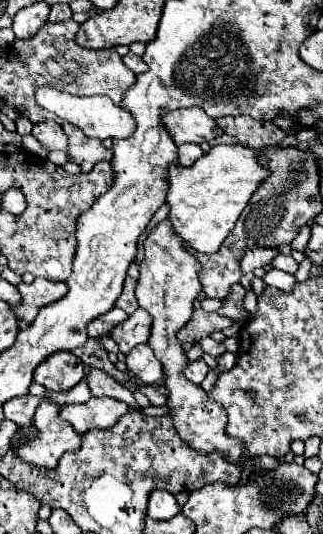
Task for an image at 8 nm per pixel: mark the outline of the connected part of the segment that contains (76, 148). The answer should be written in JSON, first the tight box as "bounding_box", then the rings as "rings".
{"bounding_box":[62,121,112,171],"rings":[[[64,121],[62,127],[68,135],[70,161],[78,163],[82,167],[82,171],[90,171],[92,165],[96,165],[98,161],[110,161],[112,159],[112,151],[104,149],[100,139],[86,137],[80,129],[76,129],[76,125],[72,125],[68,121]]]}

